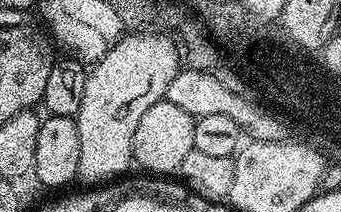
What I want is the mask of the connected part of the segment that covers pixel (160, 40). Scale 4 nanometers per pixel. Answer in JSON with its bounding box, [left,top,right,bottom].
[76,31,180,183]

